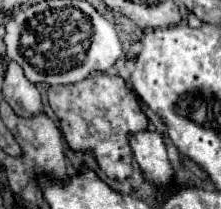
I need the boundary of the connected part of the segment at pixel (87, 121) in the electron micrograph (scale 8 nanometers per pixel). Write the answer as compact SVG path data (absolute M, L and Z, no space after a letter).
M97 74L77 84L51 86L47 90L47 98L59 118L59 124L63 124L63 136L71 150L91 150L99 168L111 180L125 180L131 174L133 154L129 148L129 136L147 128L147 116L141 110L137 96L119 76Z

